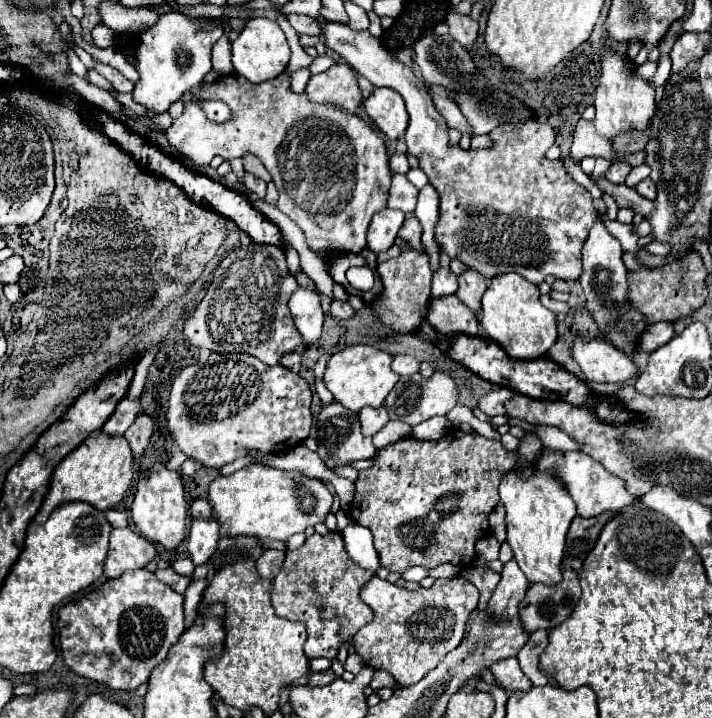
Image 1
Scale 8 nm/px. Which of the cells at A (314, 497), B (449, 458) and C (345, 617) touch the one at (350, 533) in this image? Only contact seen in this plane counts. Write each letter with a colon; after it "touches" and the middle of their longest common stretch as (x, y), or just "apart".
A: apart
B: touches (372, 538)
C: touches (350, 557)

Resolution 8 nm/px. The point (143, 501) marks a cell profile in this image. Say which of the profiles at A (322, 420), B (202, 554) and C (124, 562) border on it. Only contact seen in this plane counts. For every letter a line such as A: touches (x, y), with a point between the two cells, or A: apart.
A: apart
B: touches (186, 531)
C: touches (141, 534)

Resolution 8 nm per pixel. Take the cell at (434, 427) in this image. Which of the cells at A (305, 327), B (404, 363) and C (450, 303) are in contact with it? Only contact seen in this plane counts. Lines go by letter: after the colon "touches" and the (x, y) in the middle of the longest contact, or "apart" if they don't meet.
A: apart
B: apart
C: apart

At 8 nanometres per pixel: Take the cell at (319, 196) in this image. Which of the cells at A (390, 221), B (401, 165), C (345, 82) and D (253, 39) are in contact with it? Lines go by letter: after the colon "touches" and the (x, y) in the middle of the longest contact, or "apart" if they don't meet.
A: touches (376, 213)
B: touches (388, 161)
C: touches (327, 104)
D: touches (260, 81)

